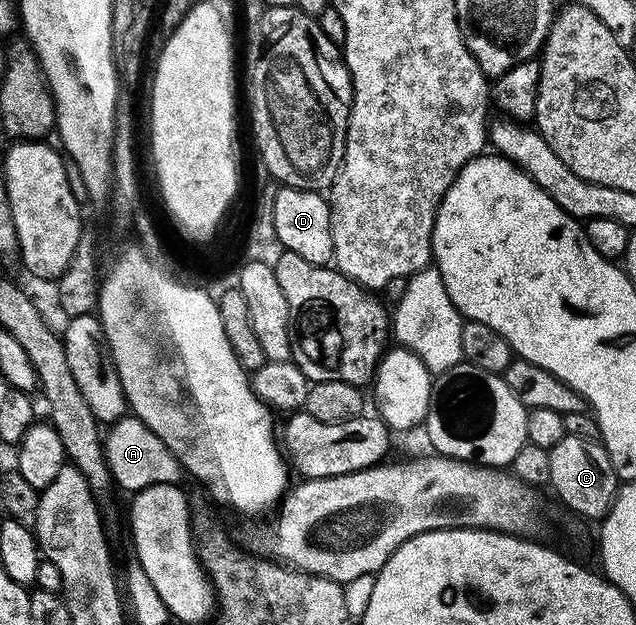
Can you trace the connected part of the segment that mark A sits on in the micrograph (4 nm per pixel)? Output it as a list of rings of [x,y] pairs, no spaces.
[[[136,416],[123,417],[110,425],[103,445],[105,458],[116,487],[129,490],[128,493],[133,494],[155,484],[178,483],[183,476],[179,460]]]

